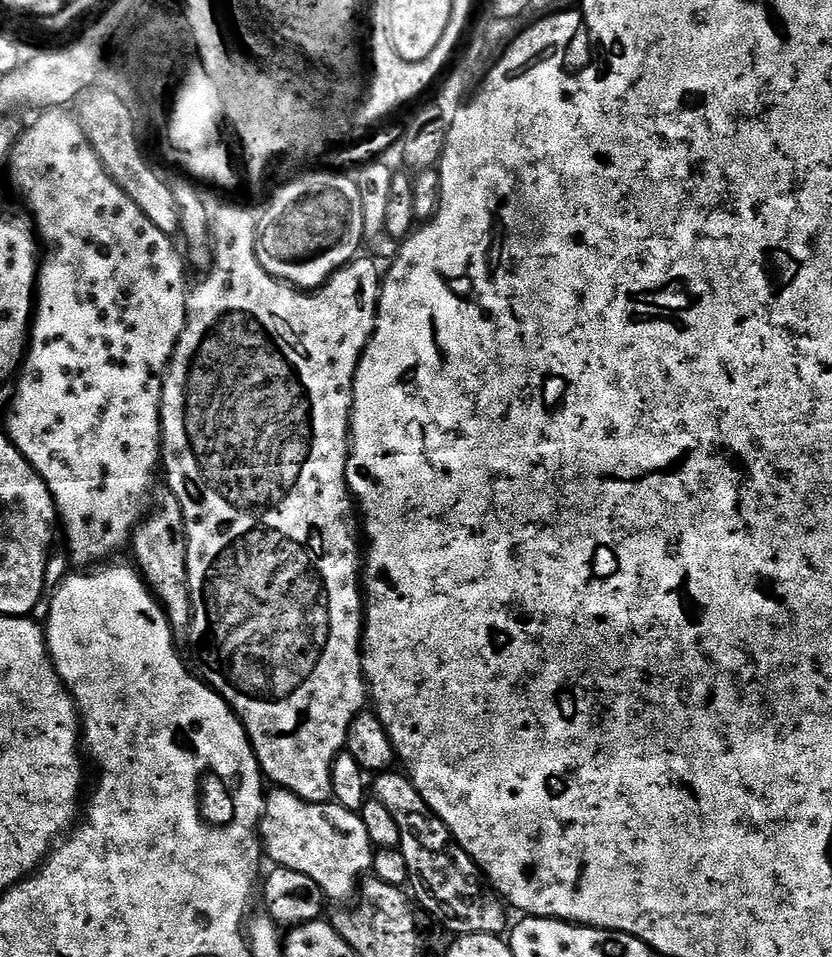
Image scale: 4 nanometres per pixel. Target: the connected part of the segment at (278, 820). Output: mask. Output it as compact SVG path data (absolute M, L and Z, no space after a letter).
M276 788L267 793L264 802L264 816L260 819L258 829L262 841L263 851L273 861L273 865L281 868L289 868L306 874L312 878L324 892L329 901L348 900L356 892L356 883L360 876L373 871L374 845L370 834L366 834L364 817L359 811L346 809L337 802L326 804L307 804L302 798L298 798L293 792L287 792L284 788Z

